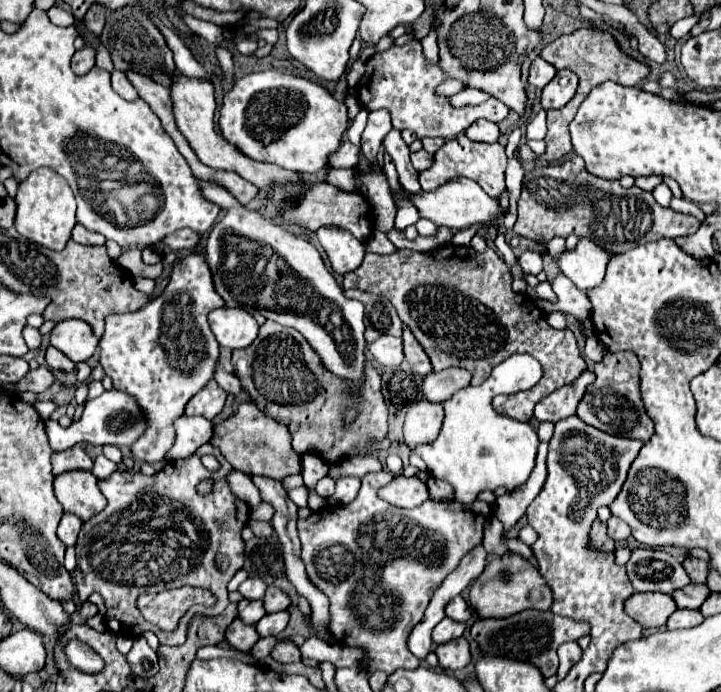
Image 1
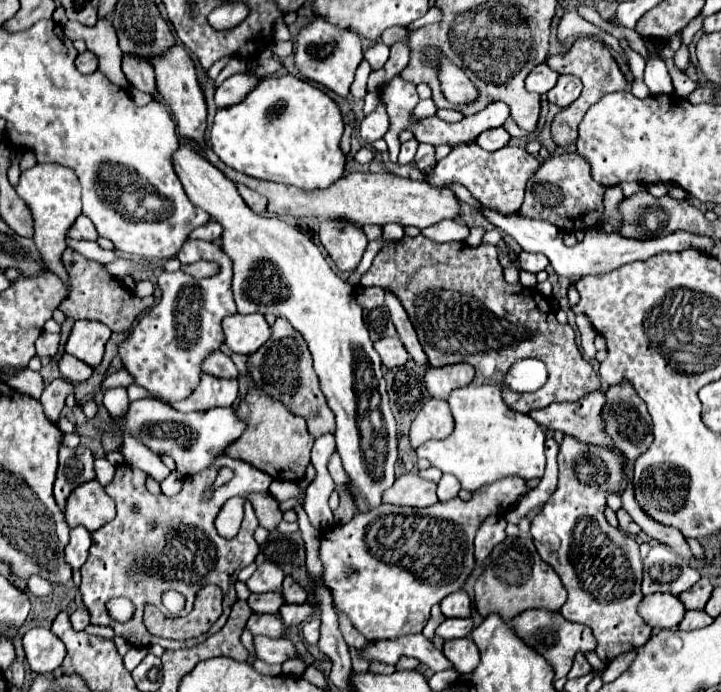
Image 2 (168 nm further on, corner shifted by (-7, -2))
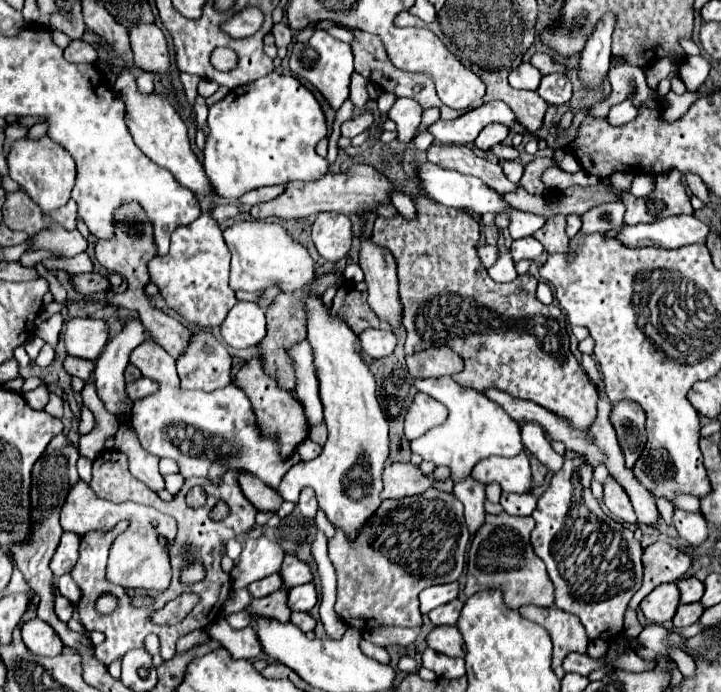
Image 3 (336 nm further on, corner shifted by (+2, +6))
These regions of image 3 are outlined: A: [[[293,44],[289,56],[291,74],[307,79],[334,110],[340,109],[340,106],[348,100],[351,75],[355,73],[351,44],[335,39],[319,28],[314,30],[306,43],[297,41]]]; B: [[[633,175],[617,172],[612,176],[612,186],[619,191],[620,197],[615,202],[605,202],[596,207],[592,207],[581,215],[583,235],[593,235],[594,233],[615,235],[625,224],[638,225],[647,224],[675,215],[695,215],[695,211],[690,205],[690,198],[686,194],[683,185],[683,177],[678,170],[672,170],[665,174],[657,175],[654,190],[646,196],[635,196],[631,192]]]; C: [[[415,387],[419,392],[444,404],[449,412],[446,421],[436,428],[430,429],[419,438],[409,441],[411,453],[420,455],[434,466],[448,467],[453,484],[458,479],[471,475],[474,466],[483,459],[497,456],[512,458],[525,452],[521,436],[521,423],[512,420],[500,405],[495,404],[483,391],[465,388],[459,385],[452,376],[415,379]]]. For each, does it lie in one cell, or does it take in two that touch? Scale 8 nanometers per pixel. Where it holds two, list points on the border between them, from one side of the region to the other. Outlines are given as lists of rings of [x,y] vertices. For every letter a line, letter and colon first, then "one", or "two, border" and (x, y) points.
A: one
B: two, border (619, 198), (624, 207), (623, 221), (625, 223)
C: one

